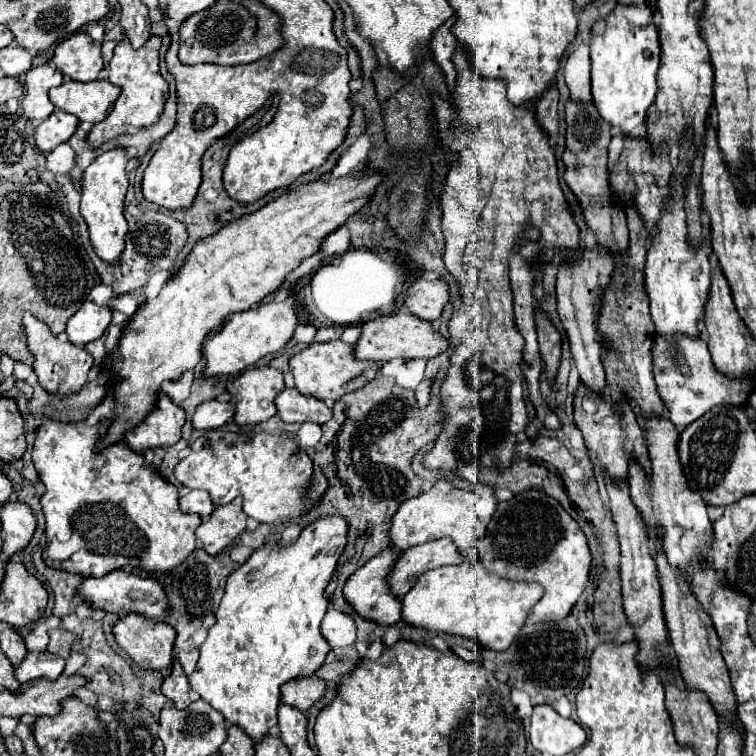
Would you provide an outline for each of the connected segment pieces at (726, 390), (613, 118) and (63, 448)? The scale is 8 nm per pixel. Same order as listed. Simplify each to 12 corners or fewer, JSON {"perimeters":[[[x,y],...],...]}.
{"perimeters":[[[654,337],[652,363],[670,420],[685,429],[716,405],[742,405],[754,383],[718,375],[704,339]],[[648,3],[592,33],[592,97],[634,135],[656,97],[658,27]],[[166,393],[124,443],[108,421],[42,419],[32,459],[56,569],[170,571],[202,519],[146,449],[184,417]]]}

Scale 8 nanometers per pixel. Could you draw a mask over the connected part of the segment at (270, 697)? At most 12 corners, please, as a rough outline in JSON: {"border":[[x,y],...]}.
{"border":[[340,515],[226,579],[190,685],[254,741],[330,653]]}

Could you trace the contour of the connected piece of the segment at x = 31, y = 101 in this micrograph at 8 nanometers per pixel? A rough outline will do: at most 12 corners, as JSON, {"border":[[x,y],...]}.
{"border":[[52,65],[26,73],[22,109],[28,119],[44,121],[54,111],[48,89],[64,75]]}

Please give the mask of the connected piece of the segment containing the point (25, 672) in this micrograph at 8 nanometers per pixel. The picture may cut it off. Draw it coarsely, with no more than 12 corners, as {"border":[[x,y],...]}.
{"border":[[28,653],[16,679],[58,679],[66,659],[54,653]]}

